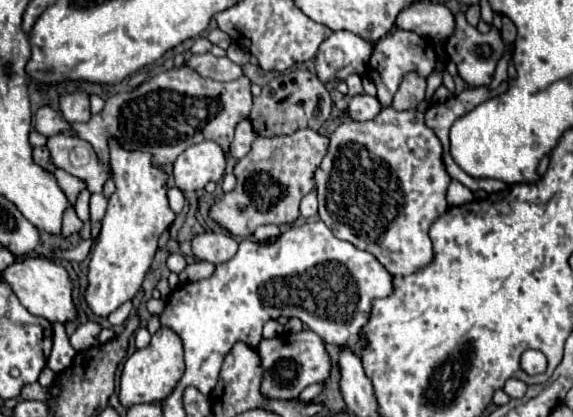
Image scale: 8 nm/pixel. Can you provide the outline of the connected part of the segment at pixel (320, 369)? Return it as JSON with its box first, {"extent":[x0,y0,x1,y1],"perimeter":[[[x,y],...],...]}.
{"extent":[258,330,330,400],"perimeter":[[[302,330],[298,334],[280,334],[280,338],[262,340],[258,346],[262,362],[262,386],[260,392],[270,400],[296,400],[300,392],[316,382],[324,382],[330,372],[330,358],[326,354],[322,338],[312,330]]]}

